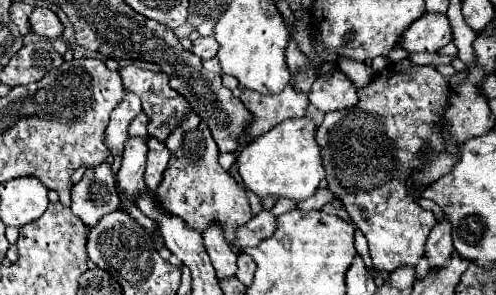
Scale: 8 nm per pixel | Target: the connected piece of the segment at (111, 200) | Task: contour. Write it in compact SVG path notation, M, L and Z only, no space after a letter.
M108 162L86 170L84 178L72 188L72 212L88 228L96 226L102 216L114 212L118 204L116 178L112 164Z

